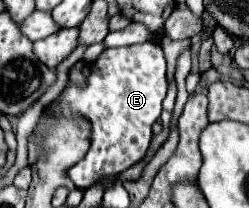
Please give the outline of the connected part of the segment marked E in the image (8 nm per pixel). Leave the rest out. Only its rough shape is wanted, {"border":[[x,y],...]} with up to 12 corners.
{"border":[[155,42],[105,50],[51,116],[87,120],[85,190],[139,162],[167,94]]}

